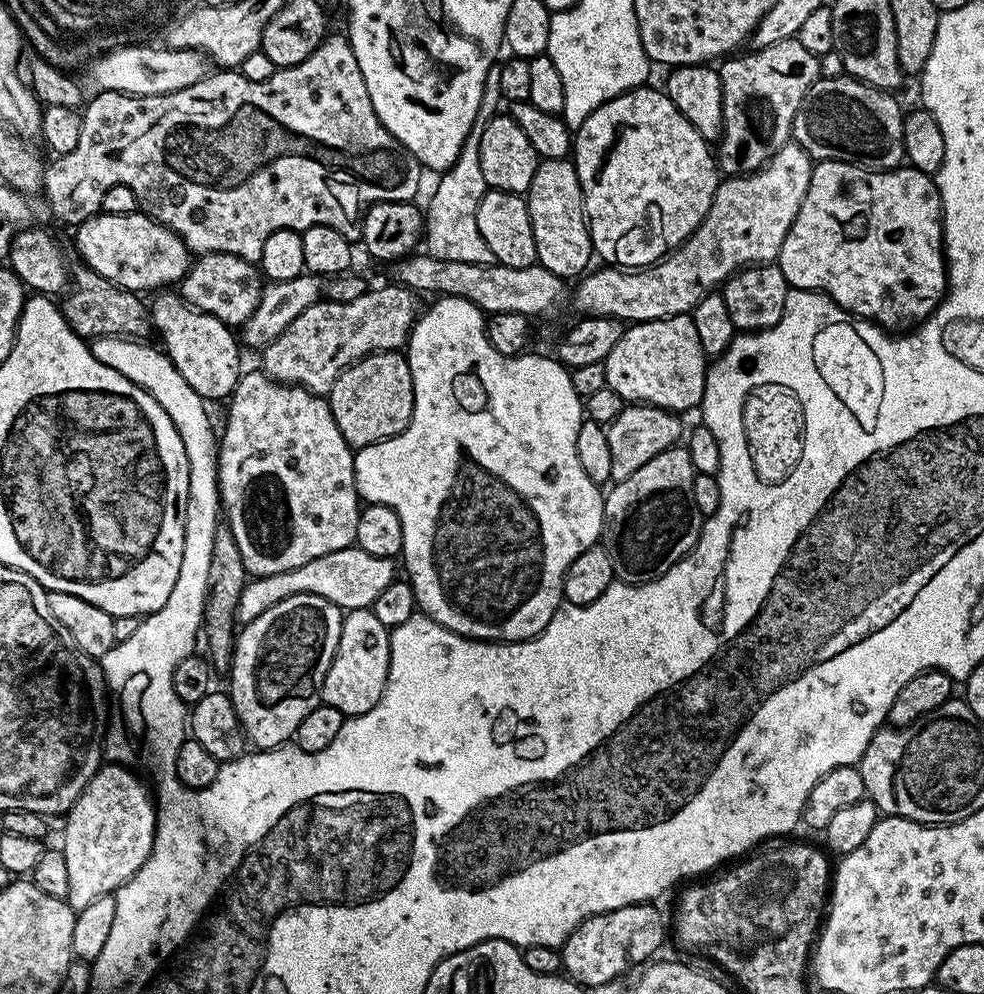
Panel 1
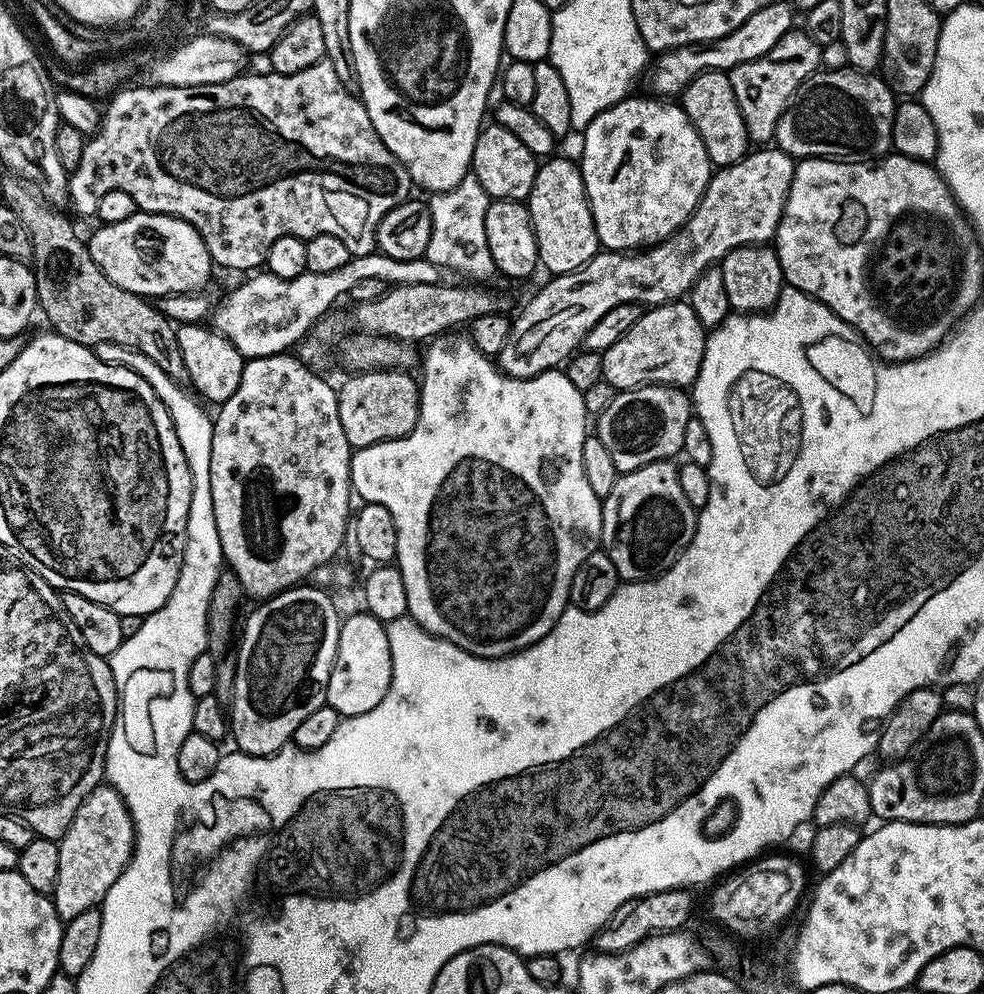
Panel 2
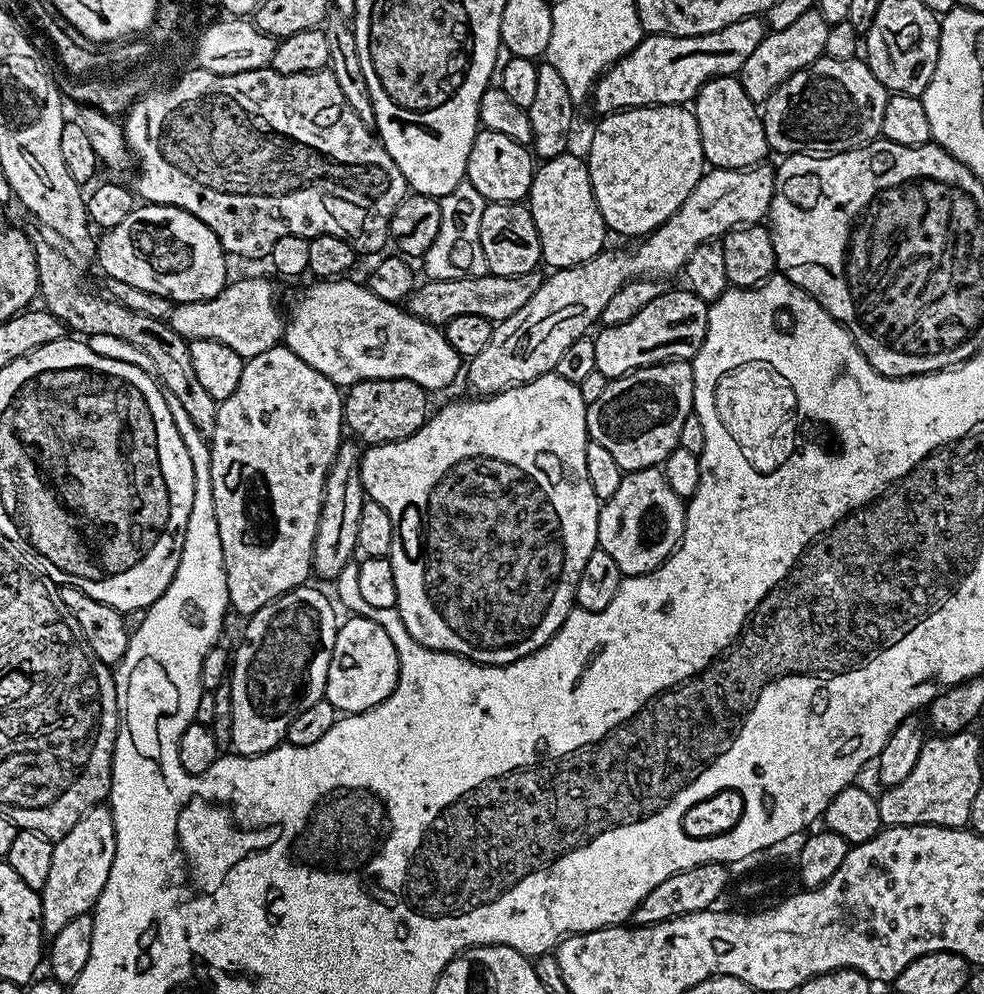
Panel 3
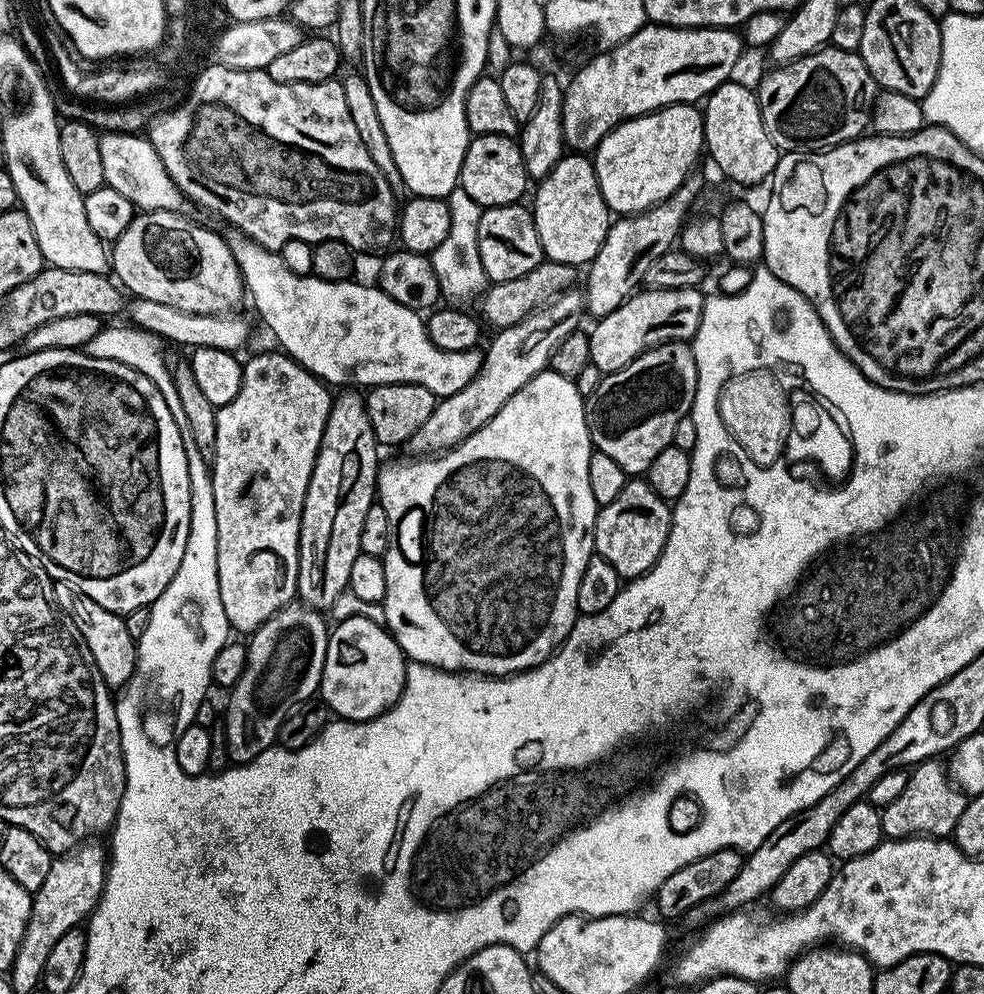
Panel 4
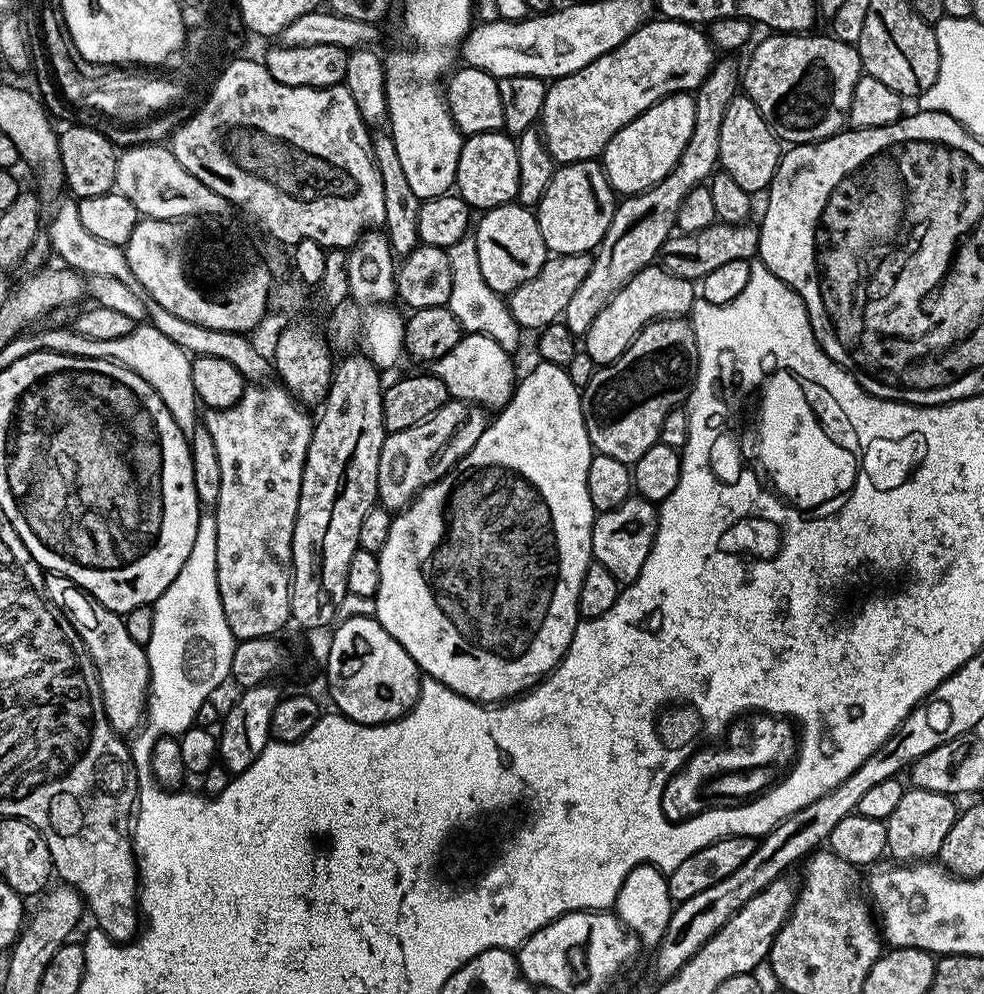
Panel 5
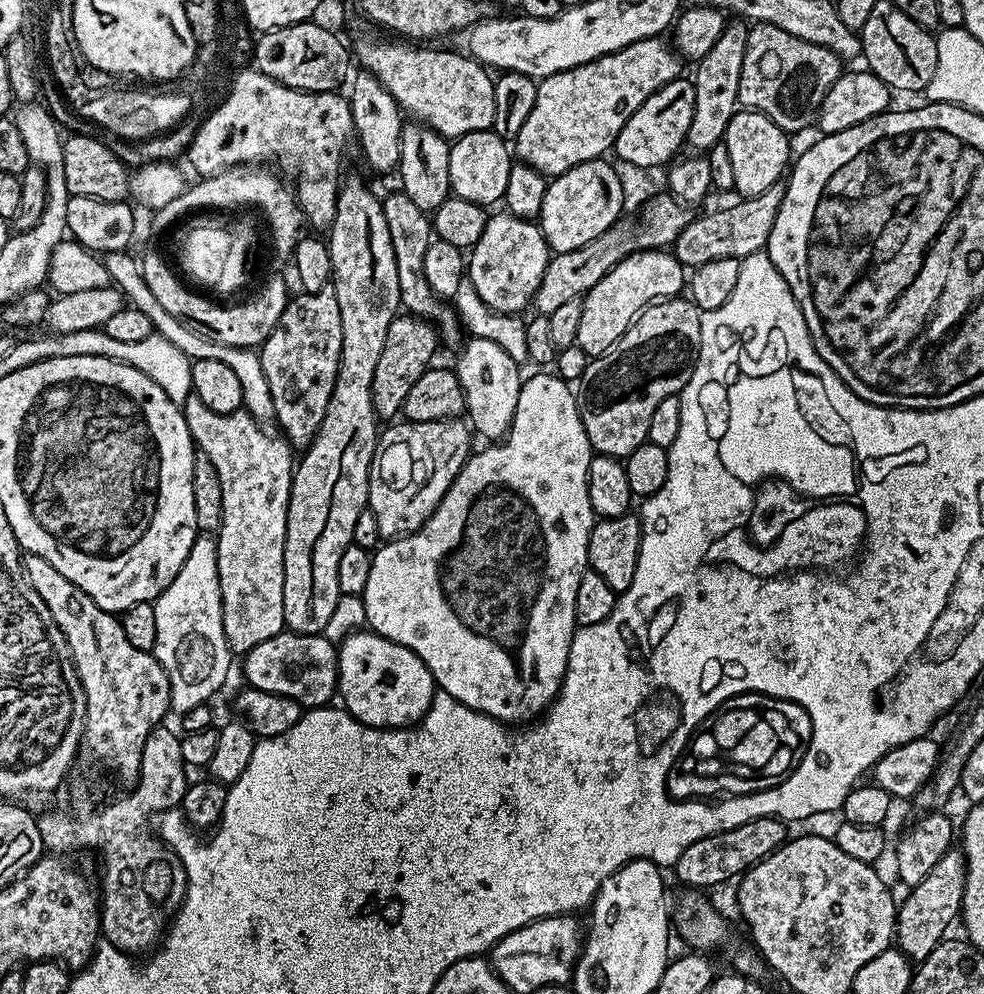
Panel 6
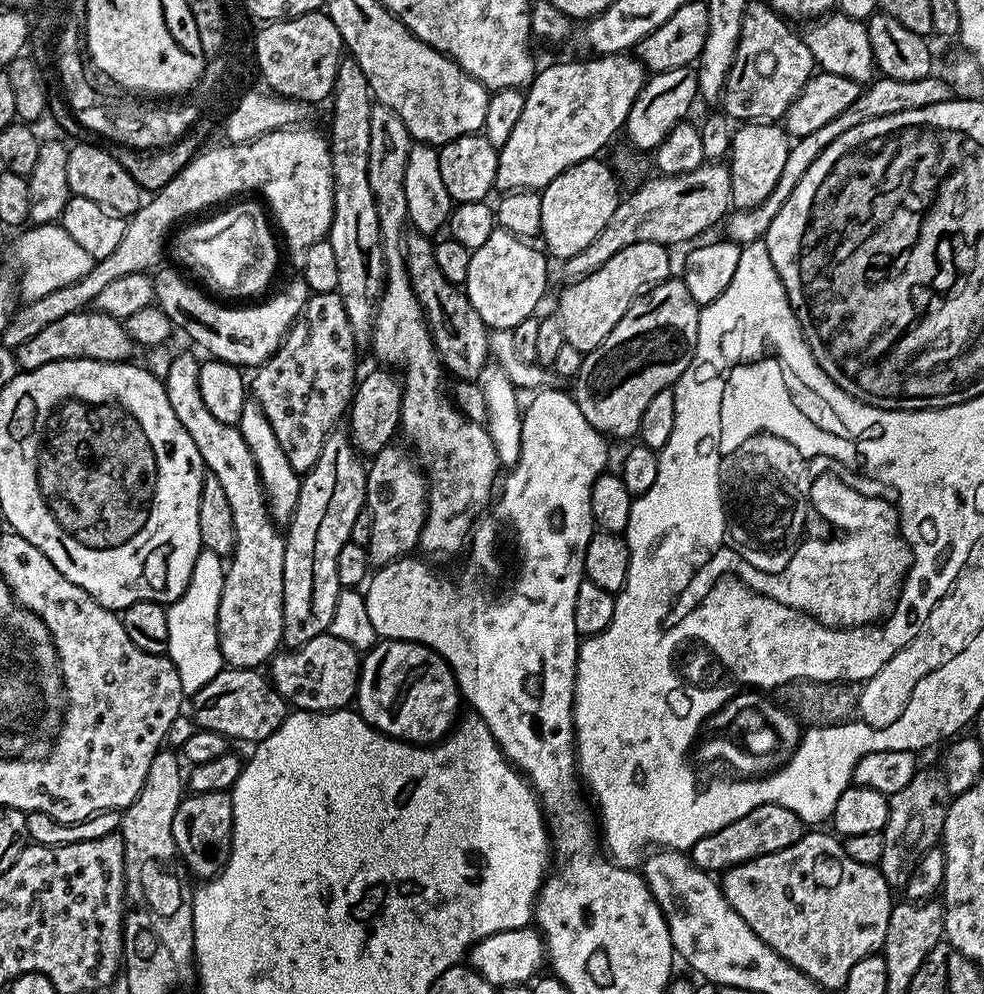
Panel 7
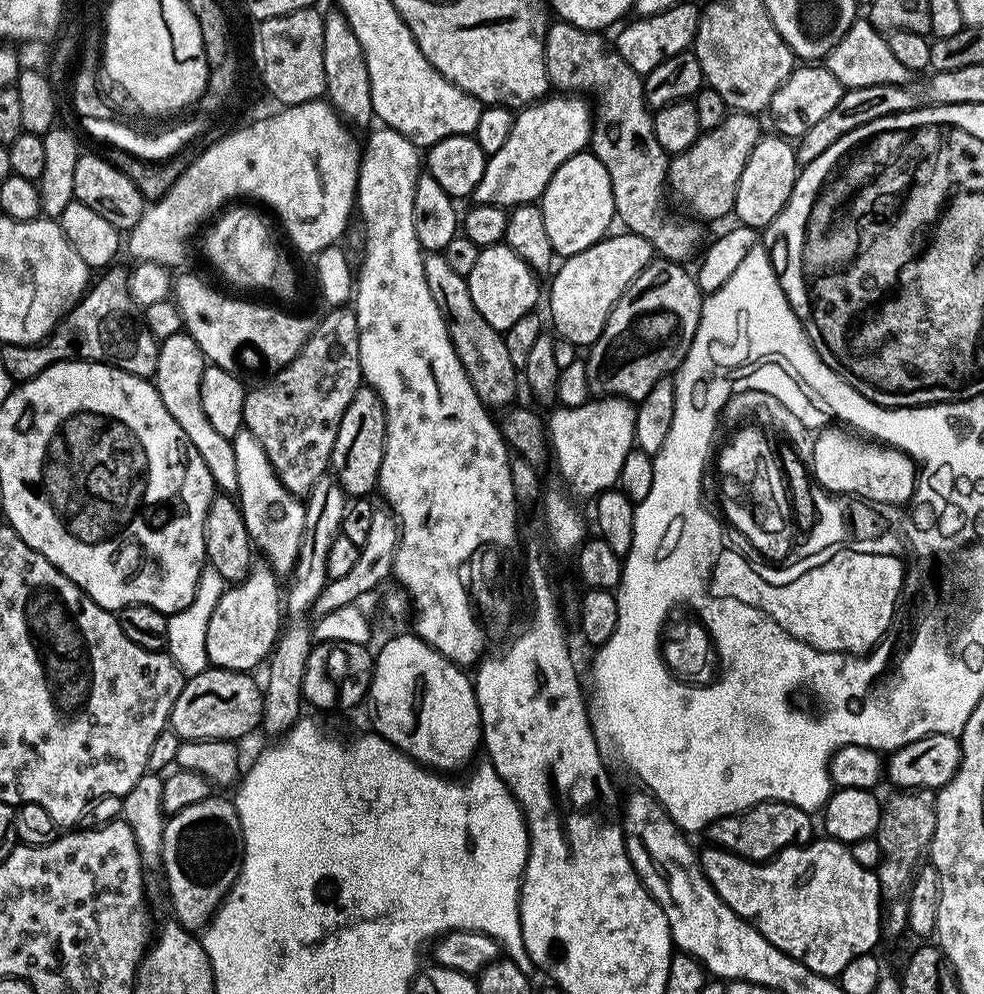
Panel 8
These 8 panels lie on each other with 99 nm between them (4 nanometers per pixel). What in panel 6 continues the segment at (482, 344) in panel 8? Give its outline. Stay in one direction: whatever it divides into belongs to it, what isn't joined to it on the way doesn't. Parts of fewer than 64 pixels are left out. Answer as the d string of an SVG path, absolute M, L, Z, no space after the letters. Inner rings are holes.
M396 190L387 197L383 197L384 213L386 214L386 227L390 230L390 246L394 246L394 266L398 266L398 290L400 303L405 313L419 316L427 320L438 333L441 345L448 348L459 349L462 344L462 325L457 316L455 307L435 296L430 290L430 282L426 282L426 250L430 250L434 239L432 218L424 212L407 196L403 190Z

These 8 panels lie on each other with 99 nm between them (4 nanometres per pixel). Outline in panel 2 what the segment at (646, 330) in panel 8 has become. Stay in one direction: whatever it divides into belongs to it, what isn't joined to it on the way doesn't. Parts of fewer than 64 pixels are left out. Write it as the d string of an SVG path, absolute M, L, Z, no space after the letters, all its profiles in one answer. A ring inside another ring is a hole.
M644 384L641 388L626 388L616 396L594 420L594 435L606 445L610 458L614 458L617 473L633 472L655 460L672 460L682 452L682 438L686 434L686 422L694 419L694 405L689 393L670 384Z

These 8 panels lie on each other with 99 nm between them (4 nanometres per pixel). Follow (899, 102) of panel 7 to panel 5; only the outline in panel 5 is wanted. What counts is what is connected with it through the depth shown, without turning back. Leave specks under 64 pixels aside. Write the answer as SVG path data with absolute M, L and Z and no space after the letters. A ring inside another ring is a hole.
M751 223L711 224L706 230L697 232L680 232L669 236L668 241L660 248L658 257L659 267L665 268L670 274L678 278L686 278L693 282L700 282L704 276L710 274L718 266L735 260L751 261L757 255L760 247L760 229Z

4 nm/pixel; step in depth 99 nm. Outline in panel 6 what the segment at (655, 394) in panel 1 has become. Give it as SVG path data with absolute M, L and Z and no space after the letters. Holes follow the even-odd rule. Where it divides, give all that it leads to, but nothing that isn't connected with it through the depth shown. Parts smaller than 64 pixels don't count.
M648 248L645 252L635 252L622 262L615 264L611 270L580 300L582 319L578 321L578 338L576 345L588 357L600 356L636 320L636 317L657 300L670 300L679 297L686 288L686 269L678 262L671 251Z

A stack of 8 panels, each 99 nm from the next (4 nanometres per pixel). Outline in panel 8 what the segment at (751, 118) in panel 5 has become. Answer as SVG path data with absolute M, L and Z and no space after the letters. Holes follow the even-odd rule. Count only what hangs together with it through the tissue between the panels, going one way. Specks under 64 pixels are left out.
M779 134L771 135L761 135L754 150L750 150L750 158L746 158L742 178L738 178L738 190L734 198L734 216L738 218L736 220L741 225L757 230L767 229L778 218L794 190L798 175L793 141Z

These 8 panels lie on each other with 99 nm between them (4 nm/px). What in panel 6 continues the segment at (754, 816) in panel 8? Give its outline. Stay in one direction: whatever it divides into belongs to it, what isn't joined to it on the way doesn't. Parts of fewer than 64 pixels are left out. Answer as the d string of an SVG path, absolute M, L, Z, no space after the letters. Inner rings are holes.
M759 816L750 822L742 822L742 826L734 826L686 846L686 850L682 850L682 858L678 858L674 866L674 872L682 883L688 884L684 886L692 890L708 890L704 888L724 884L727 880L735 881L789 839L790 833L784 828L787 828L785 821L779 816Z

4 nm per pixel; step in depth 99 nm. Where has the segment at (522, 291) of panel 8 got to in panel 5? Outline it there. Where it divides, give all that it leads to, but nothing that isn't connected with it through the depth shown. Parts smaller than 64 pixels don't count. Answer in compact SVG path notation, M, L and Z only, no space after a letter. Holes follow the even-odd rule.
M513 202L487 209L481 216L484 217L481 218L480 225L479 220L475 225L474 235L478 246L478 263L482 265L482 278L486 278L486 286L490 286L490 290L501 294L513 292L515 288L522 286L522 282L530 282L530 278L534 278L534 274L542 270L544 261L550 255L542 238L542 230L536 221L535 211L519 202Z

